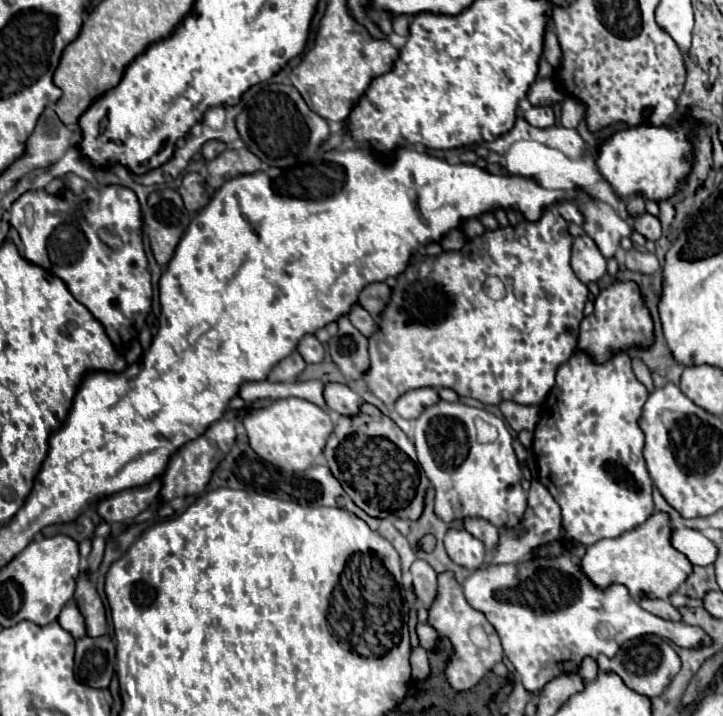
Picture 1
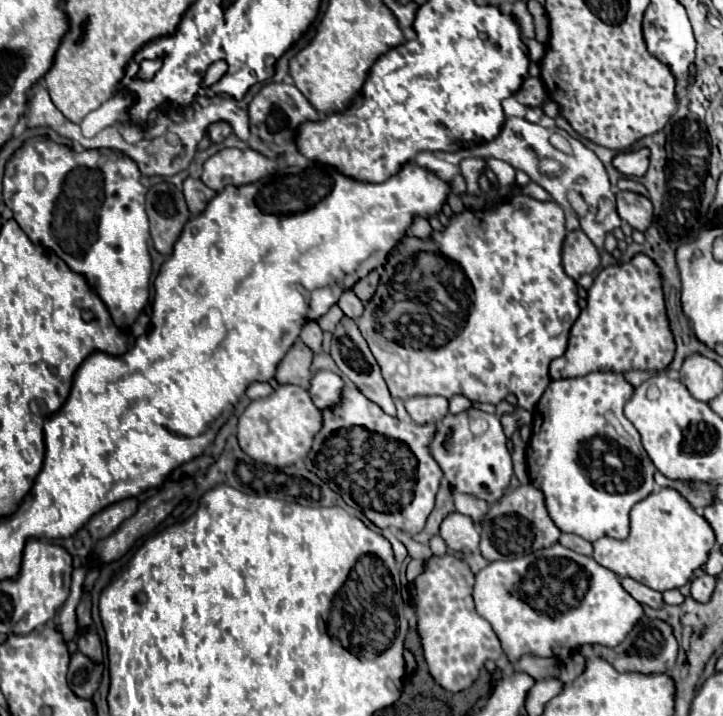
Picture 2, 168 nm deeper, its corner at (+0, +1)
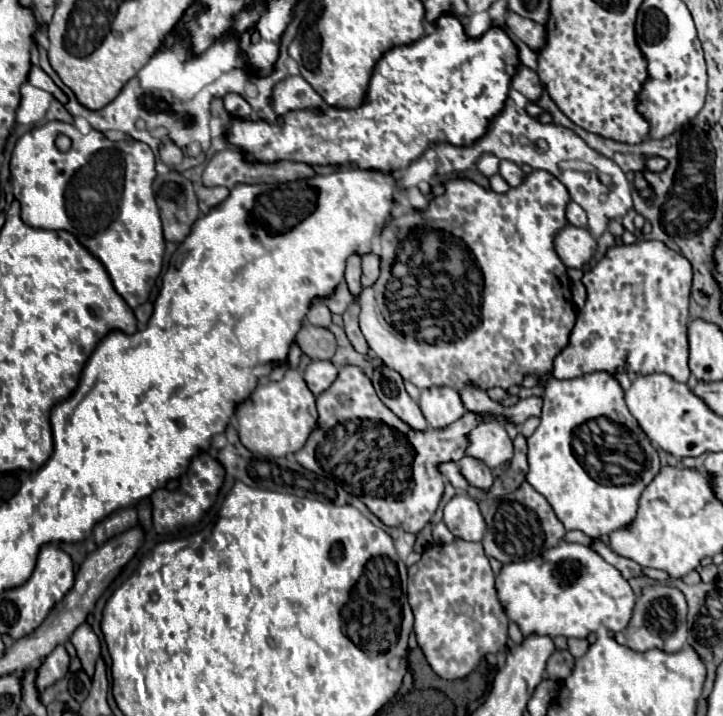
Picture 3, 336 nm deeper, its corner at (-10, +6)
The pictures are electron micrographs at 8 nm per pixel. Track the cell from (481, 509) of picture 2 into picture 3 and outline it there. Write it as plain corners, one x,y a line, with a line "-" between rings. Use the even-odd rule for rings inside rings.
465,455
463,459
459,459
459,467
461,467
461,473
467,477
467,481
479,489
489,489
491,483
493,483
493,475
489,471
489,467
471,457
471,455

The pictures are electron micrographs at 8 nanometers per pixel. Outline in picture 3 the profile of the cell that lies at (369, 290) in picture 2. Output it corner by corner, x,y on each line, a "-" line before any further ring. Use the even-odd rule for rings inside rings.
371,251
363,255
363,275
361,275
361,285
369,287
377,281
379,277
379,257

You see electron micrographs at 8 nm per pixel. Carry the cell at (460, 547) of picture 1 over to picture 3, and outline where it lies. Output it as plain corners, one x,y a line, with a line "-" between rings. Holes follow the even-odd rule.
457,493
443,509
443,523
457,539
481,541
485,533
485,521
477,501
471,501
465,493

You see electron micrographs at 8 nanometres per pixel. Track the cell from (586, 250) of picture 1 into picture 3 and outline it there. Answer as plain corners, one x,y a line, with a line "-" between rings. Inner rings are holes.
565,225
555,235
555,251
567,267
583,267
595,255
597,243
587,229

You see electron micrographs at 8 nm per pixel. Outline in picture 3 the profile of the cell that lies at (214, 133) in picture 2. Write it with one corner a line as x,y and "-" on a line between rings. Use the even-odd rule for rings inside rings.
227,93
223,97
223,101
225,101
227,113
233,115
233,117
251,117
253,115
251,105
241,95
237,95
237,93

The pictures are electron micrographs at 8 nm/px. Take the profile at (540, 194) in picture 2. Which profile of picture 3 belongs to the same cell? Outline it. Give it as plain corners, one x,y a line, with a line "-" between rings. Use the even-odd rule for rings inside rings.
501,161
501,163
499,163
499,175
501,175
511,187
515,187
515,185
519,185
519,181
523,181
523,171
521,171
521,167
517,167
517,165
511,163
511,161

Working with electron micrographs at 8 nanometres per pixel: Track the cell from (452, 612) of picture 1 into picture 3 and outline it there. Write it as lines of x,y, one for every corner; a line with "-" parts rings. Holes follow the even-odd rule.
455,539
449,545
429,545
421,559
409,567
407,601
415,613
413,633
427,663
441,679
463,679
487,653
499,653
507,641
507,615
497,599
495,575
479,541

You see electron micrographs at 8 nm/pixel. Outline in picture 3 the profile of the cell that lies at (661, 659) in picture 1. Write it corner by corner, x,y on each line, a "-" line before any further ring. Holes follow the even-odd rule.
649,585
643,587
643,593
637,597
633,607
633,617
629,625
615,633
615,639
621,645
631,647
633,651
647,651
647,649
663,649
667,653
675,653
683,649
687,639
687,601
683,593
673,585

